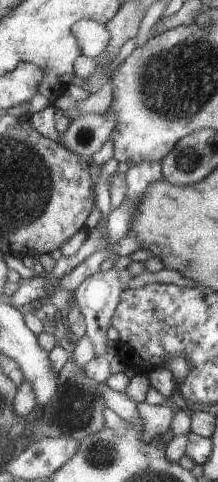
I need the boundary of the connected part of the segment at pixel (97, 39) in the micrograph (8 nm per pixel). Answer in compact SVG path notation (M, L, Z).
M90 19L77 23L75 33L82 53L92 58L99 57L112 40L112 33L106 24Z

